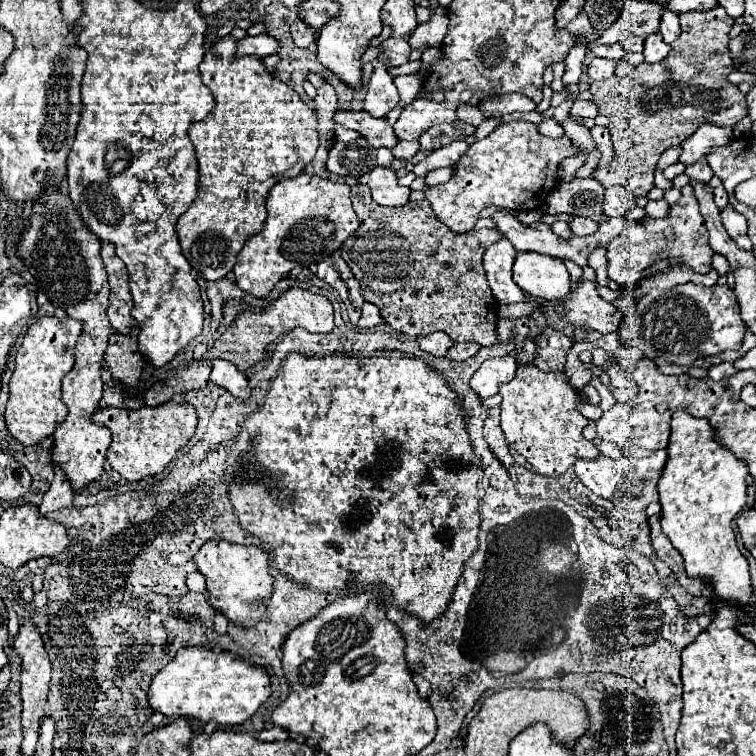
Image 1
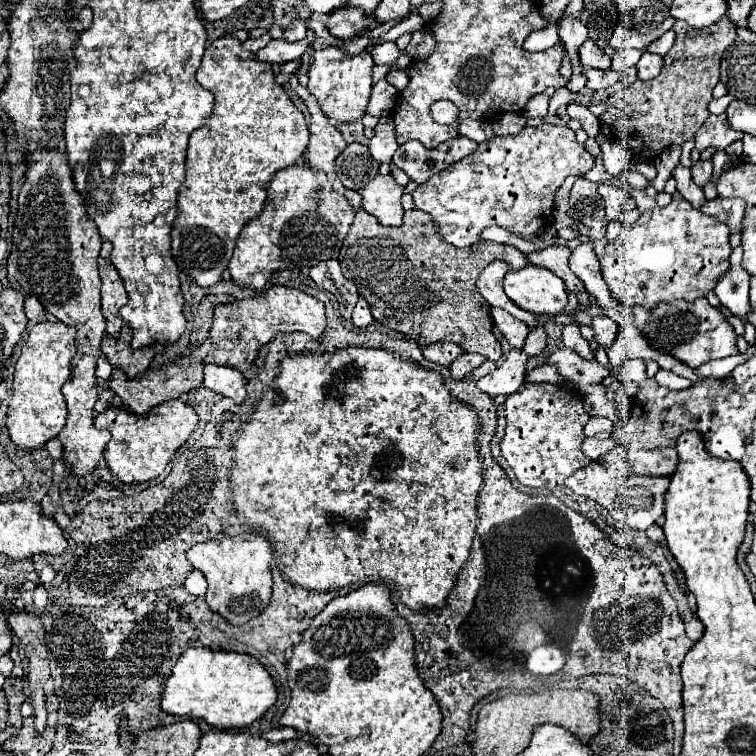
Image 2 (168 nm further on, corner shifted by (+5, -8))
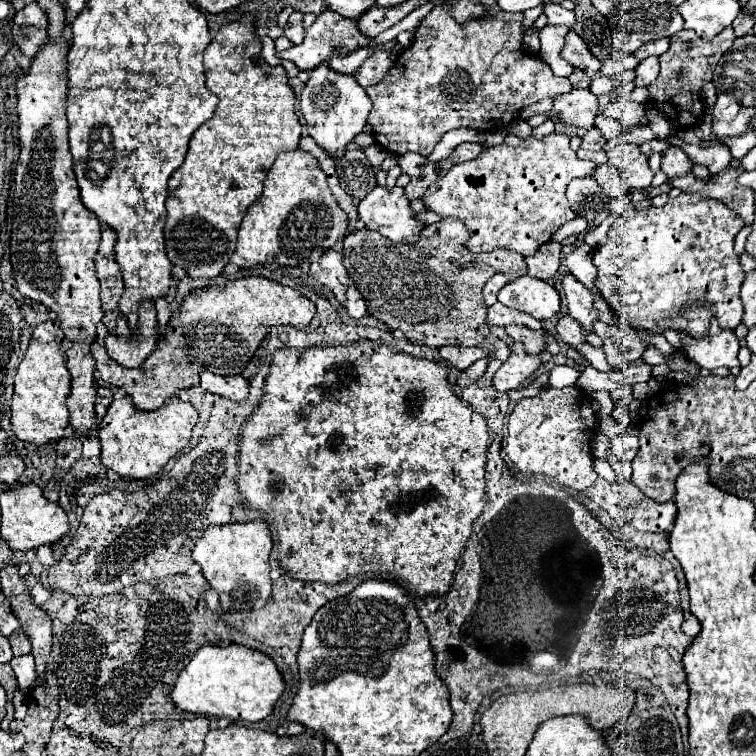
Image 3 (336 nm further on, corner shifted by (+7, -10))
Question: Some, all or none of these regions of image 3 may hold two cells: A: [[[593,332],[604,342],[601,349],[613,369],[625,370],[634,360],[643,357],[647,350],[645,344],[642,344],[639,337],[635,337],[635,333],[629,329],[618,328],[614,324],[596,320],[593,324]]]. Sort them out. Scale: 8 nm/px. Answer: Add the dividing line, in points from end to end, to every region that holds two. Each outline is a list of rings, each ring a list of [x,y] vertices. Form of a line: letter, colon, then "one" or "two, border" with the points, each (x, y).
A: one

